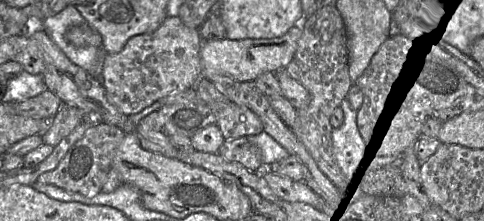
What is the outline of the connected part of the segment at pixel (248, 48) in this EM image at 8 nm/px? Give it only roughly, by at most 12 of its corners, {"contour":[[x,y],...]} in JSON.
{"contour":[[302,33],[204,41],[202,78],[255,81],[285,69]]}

